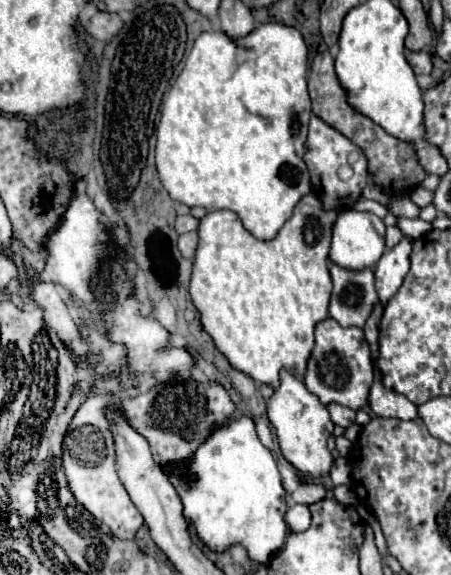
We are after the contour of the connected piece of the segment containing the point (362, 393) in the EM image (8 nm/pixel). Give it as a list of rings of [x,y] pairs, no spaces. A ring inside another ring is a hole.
[[[326,318],[316,324],[316,344],[312,356],[308,358],[306,388],[320,398],[322,404],[342,404],[352,410],[360,410],[370,396],[370,386],[374,384],[374,364],[370,356],[370,346],[358,326],[340,326],[334,318]]]

